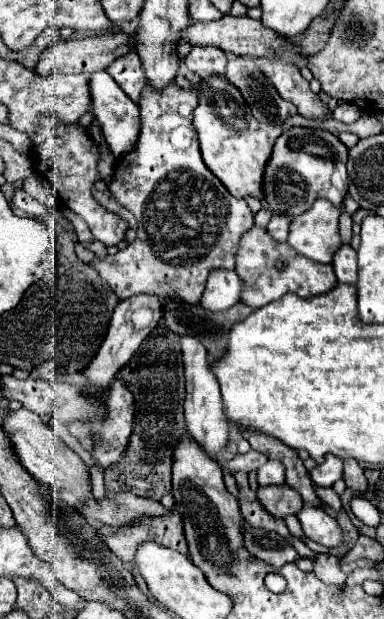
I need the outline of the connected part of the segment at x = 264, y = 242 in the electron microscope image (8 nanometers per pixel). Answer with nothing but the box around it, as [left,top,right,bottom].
[236,226,338,308]

